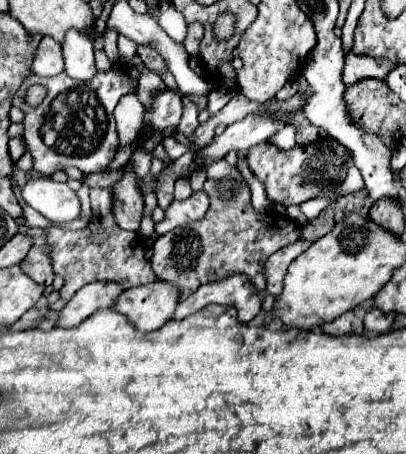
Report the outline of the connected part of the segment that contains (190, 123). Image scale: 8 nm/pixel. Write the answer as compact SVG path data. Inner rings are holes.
M183 97L183 117L181 117L181 123L179 123L177 131L183 133L185 137L191 137L197 125L199 125L197 107L195 107L195 103L189 97Z

